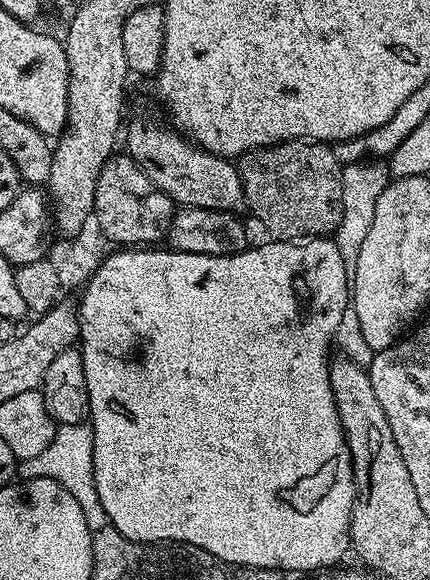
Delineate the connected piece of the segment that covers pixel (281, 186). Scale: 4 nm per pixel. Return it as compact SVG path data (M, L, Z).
M296 140L294 142L279 142L275 146L261 146L257 150L249 150L246 154L238 159L237 169L241 176L241 184L243 185L243 201L246 209L251 209L251 214L268 230L272 239L280 242L293 242L296 240L306 240L308 238L321 238L324 236L334 235L335 230L341 224L341 212L343 205L341 204L341 176L343 175L343 166L337 160L337 156L333 156L330 145L326 142L312 142L310 140Z

